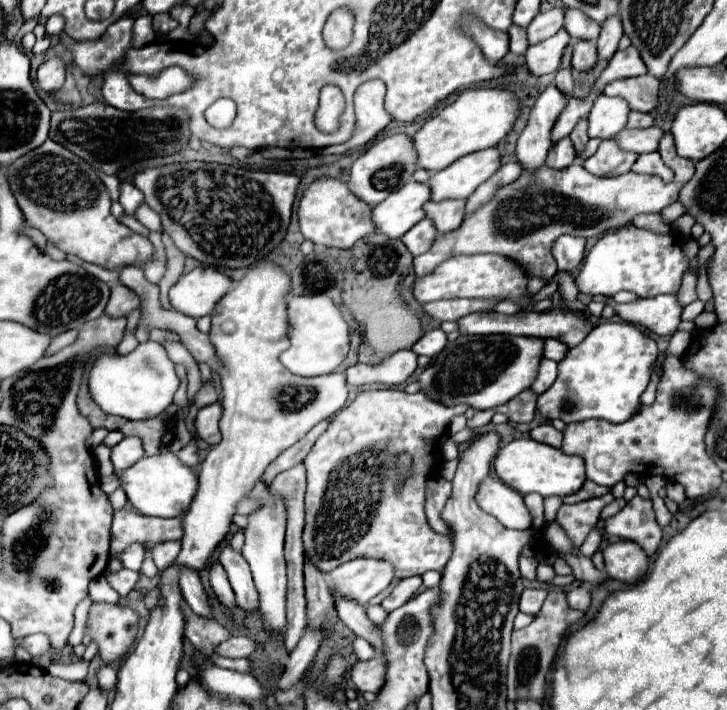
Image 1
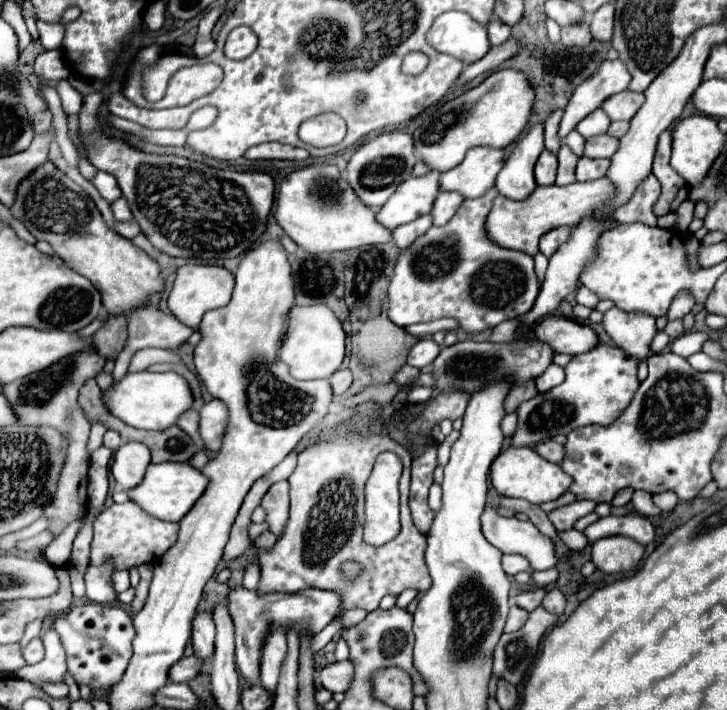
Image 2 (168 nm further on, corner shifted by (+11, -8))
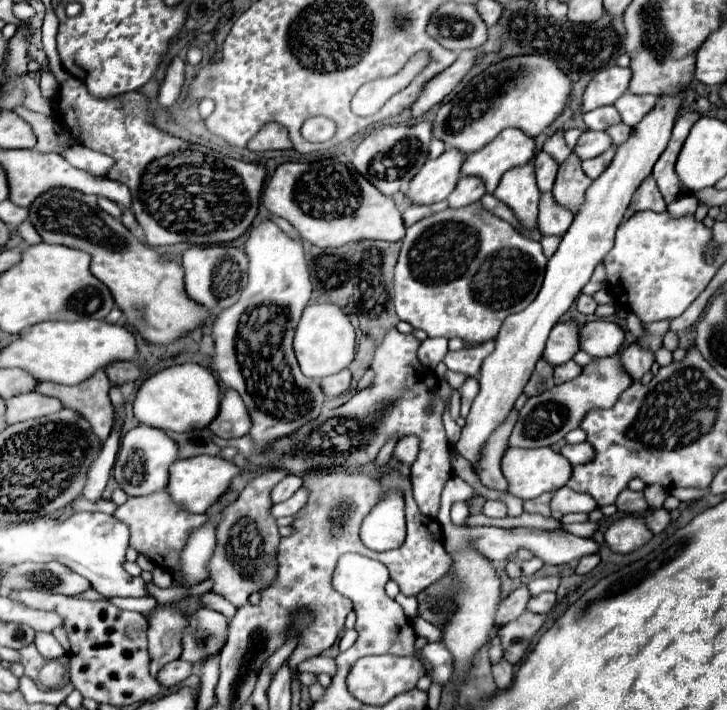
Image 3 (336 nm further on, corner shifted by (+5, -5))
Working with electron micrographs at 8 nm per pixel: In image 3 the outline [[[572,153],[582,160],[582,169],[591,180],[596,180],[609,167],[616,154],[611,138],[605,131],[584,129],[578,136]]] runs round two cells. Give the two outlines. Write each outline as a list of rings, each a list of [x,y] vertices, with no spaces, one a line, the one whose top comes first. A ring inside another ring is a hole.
[[[584,129],[581,136],[578,136],[577,143],[575,143],[572,153],[584,161],[595,158],[612,147],[612,140],[605,131]]]
[[[616,147],[609,148],[595,158],[582,161],[582,169],[591,180],[596,180],[609,167],[616,154]]]

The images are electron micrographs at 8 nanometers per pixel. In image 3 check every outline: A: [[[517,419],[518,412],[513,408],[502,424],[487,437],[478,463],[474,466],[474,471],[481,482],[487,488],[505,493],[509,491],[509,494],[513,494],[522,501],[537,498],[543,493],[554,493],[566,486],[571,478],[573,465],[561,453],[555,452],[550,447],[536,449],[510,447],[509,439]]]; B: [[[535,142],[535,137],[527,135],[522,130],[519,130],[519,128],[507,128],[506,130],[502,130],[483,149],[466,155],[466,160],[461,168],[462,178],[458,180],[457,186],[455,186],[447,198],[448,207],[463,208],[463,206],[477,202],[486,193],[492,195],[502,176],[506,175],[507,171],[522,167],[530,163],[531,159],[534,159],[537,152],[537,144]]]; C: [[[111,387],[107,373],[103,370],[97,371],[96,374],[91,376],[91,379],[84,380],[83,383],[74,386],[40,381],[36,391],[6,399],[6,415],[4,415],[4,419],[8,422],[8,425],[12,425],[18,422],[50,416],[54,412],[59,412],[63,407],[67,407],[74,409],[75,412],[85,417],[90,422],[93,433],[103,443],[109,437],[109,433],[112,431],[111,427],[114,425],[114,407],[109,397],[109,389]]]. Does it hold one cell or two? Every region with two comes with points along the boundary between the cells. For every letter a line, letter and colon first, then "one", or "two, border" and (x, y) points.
A: two, border (509, 447), (500, 459), (500, 469), (508, 490)
B: two, border (462, 176), (478, 175), (483, 180), (486, 192)
C: two, border (35, 391), (56, 397), (63, 406)

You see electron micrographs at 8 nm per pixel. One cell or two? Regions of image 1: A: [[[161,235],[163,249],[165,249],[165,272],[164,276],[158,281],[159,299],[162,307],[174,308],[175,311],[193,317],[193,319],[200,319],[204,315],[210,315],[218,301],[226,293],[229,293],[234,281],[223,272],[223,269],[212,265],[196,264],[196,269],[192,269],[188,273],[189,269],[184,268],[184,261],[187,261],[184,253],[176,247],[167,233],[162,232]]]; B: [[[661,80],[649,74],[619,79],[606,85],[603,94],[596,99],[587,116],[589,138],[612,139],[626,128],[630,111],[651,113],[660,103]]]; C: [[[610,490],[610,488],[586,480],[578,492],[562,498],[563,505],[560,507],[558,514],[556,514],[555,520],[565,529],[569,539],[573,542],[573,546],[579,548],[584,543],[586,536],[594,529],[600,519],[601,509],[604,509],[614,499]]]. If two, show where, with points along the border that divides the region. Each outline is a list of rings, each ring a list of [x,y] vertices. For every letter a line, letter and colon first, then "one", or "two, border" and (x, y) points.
A: two, border (186, 270), (168, 290), (168, 299), (171, 307)
B: two, border (602, 94), (623, 98), (631, 110)
C: two, border (609, 492), (585, 498), (578, 502), (563, 504)

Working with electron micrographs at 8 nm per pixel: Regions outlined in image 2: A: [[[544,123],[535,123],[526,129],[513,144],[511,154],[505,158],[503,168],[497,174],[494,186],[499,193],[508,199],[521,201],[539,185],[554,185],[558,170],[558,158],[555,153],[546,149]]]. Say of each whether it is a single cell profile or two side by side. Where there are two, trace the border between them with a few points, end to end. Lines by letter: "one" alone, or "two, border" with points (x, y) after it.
A: two, border (545, 147), (536, 158), (533, 168), (534, 180), (538, 185)

